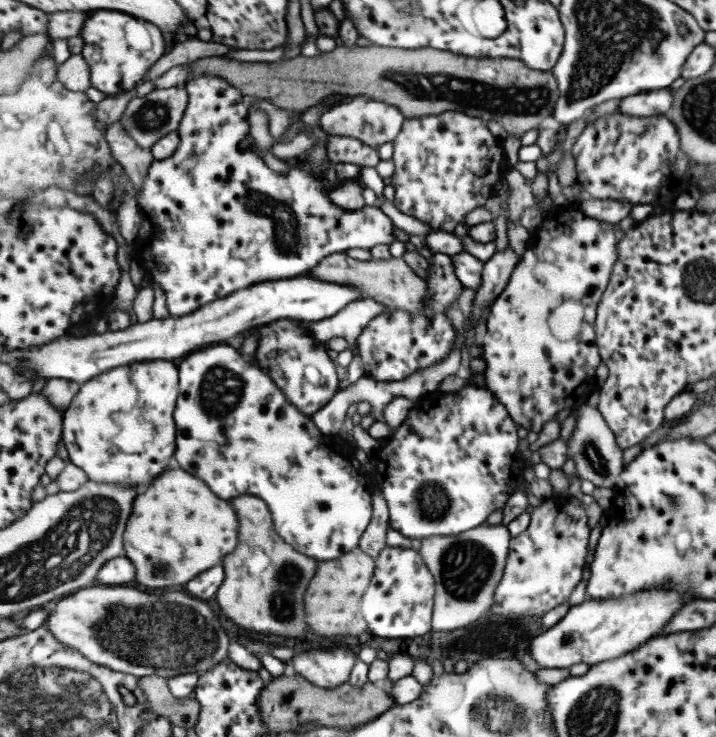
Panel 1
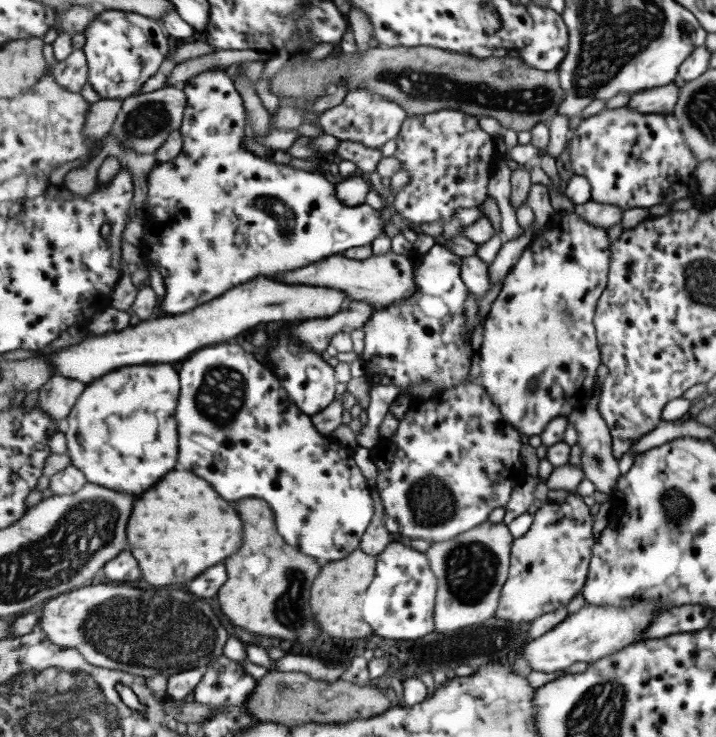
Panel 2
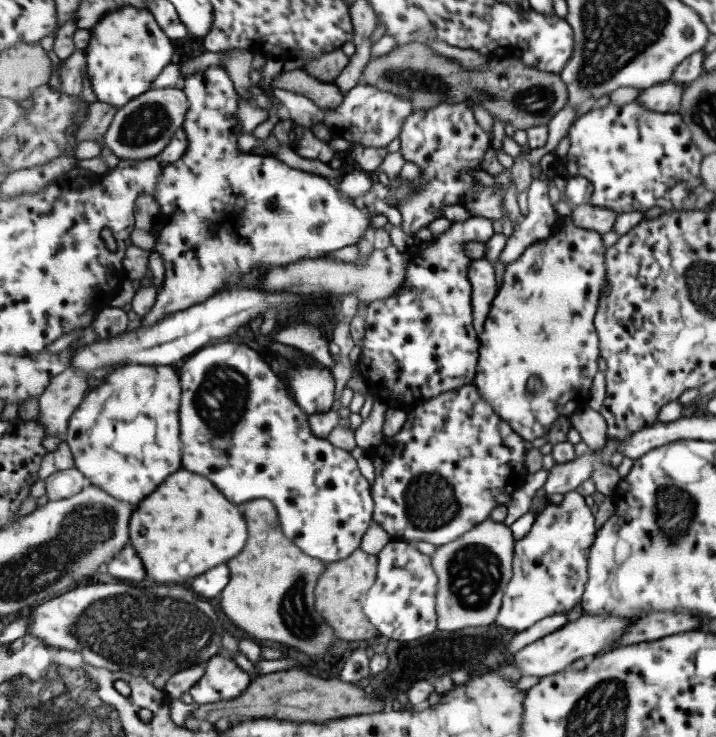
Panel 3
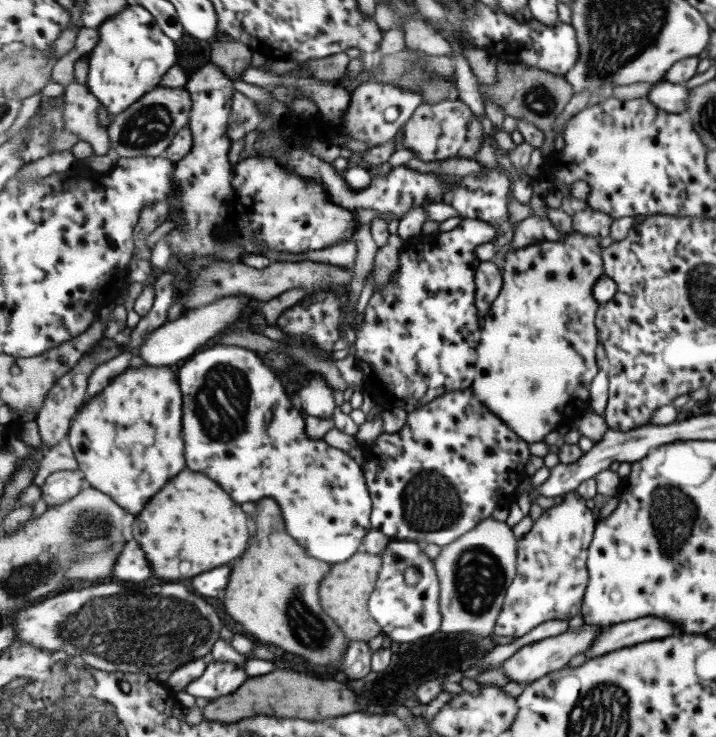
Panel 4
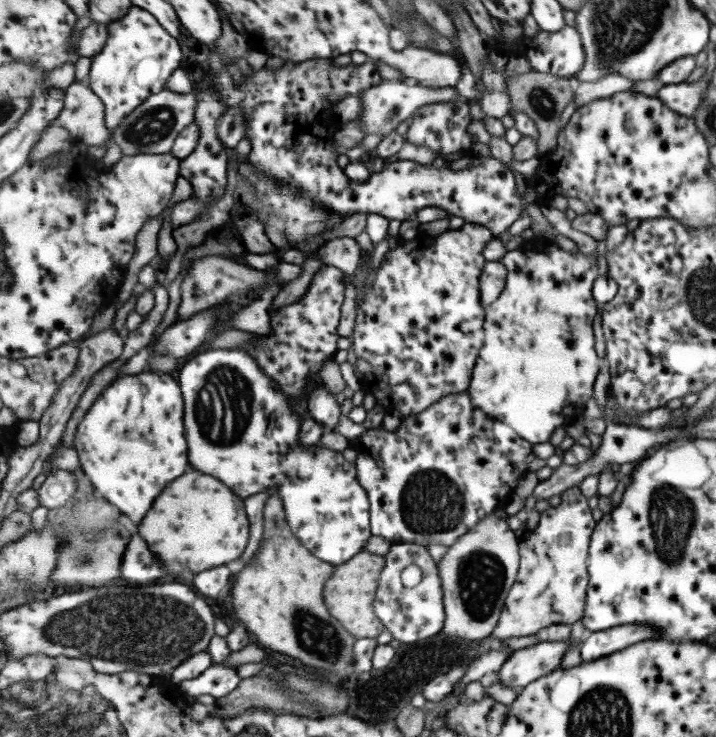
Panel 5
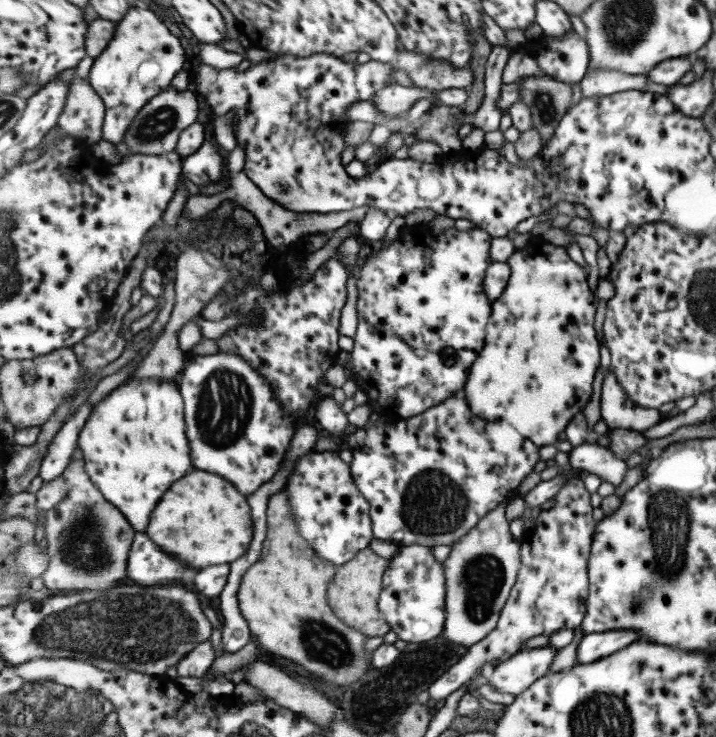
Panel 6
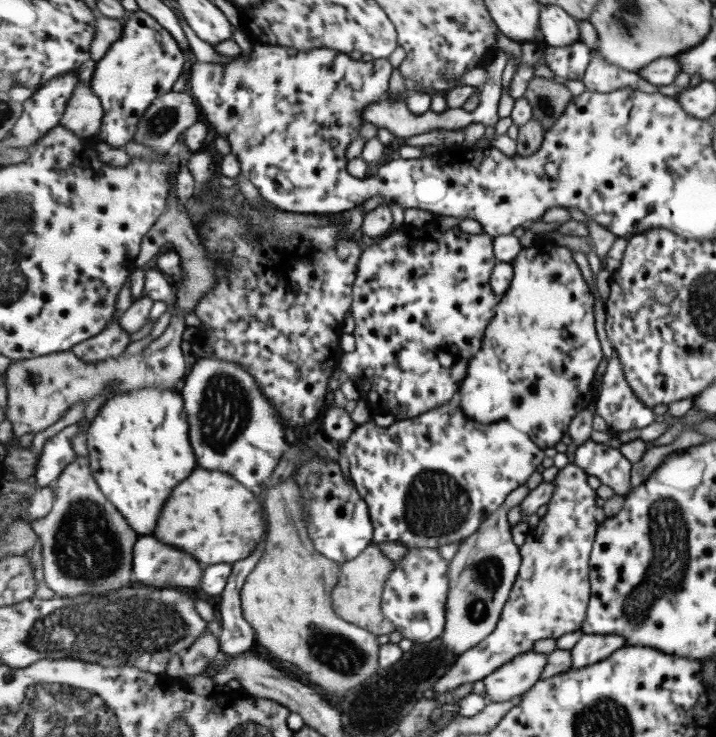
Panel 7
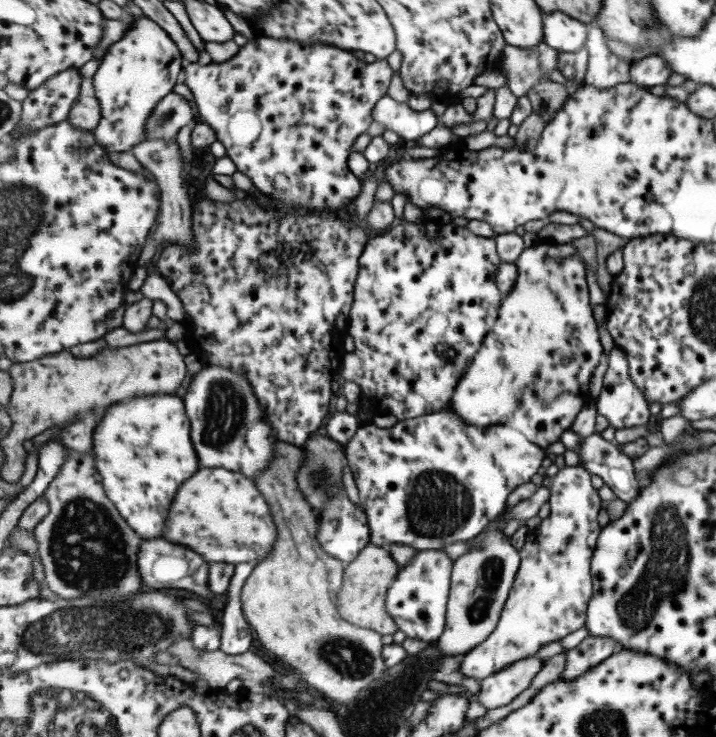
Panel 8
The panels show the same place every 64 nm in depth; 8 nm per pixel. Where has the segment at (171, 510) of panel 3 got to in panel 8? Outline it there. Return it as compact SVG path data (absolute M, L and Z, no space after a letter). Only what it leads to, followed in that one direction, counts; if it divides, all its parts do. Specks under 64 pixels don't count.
M205 468L181 486L181 494L177 494L177 502L173 502L173 514L169 514L169 530L165 530L165 538L189 546L205 556L207 562L241 564L263 560L271 554L273 542L279 537L269 504L257 484L243 473Z

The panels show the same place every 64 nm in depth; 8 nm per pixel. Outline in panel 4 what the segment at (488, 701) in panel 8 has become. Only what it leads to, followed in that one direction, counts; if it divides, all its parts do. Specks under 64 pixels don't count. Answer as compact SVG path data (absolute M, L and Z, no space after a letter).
M583 623L581 630L575 630L575 628L570 627L561 636L553 636L553 638L549 638L546 641L529 644L521 648L509 660L504 662L503 669L507 677L513 681L531 684L552 672L564 669L573 657L579 656L580 654L586 655L588 650L593 647L595 639L606 630L606 628L601 628L601 626L589 625L589 623Z

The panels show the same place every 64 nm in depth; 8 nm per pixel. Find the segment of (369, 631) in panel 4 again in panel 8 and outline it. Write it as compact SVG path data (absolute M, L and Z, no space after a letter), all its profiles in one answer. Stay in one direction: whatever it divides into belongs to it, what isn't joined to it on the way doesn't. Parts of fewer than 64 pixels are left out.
M367 545L360 552L360 556L348 563L345 568L344 586L337 600L341 616L356 626L375 630L382 636L395 634L400 628L389 615L388 594L401 569L400 563L393 558L391 551L387 548Z

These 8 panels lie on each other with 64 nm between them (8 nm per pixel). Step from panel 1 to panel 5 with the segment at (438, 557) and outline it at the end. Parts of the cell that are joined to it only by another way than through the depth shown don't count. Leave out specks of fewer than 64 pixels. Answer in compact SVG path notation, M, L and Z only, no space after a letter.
M493 513L459 538L455 544L448 546L446 553L438 562L441 581L443 581L446 609L443 632L447 636L469 638L473 642L483 642L488 637L492 637L497 629L509 592L517 582L520 572L520 545L521 540L513 533L510 524L505 522L503 517Z

